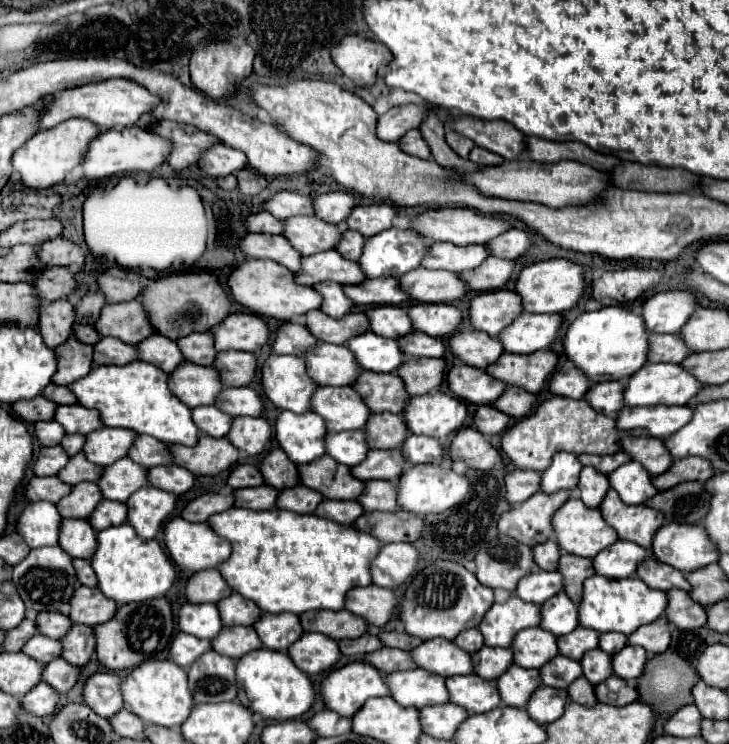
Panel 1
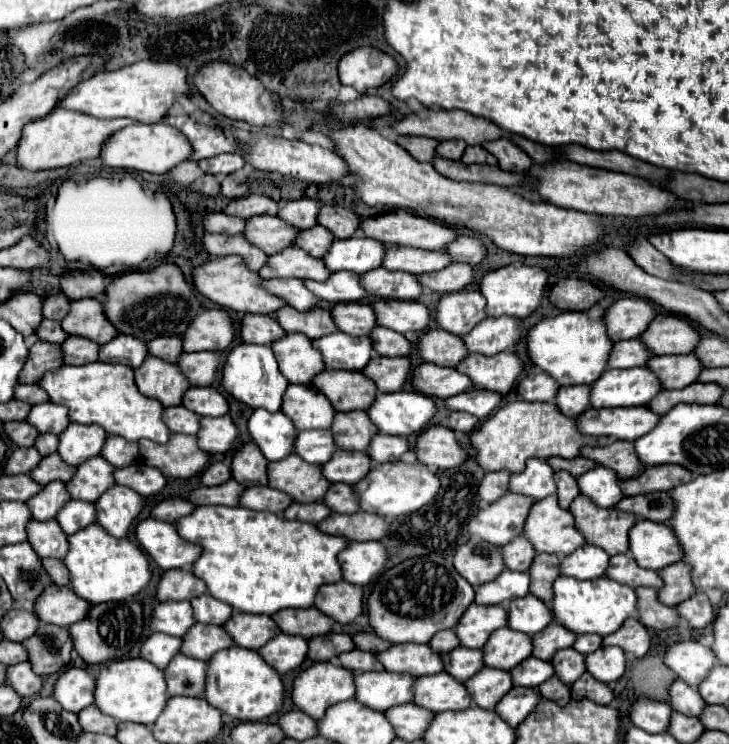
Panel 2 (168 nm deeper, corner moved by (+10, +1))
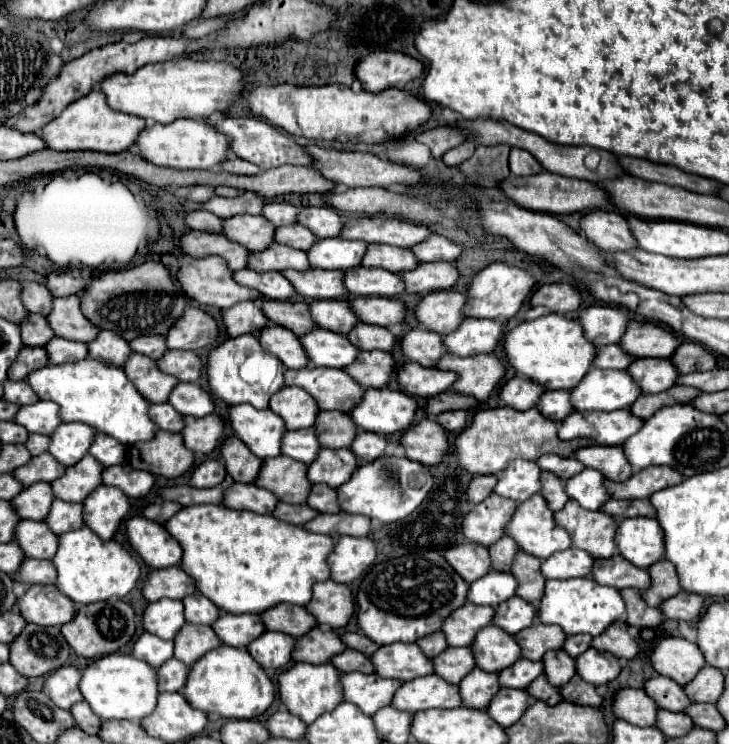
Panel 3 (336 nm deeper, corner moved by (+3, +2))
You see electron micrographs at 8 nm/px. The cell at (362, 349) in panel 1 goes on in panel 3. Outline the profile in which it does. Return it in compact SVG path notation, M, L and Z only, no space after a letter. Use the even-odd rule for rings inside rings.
M311 329L299 337L309 361L315 367L339 367L351 365L359 353L345 335L331 333L327 329Z

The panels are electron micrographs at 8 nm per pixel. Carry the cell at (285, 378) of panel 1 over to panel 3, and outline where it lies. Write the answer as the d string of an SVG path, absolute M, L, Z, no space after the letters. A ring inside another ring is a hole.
M251 333L231 337L231 339L223 341L221 345L213 347L207 353L207 365L205 367L207 367L209 391L215 397L223 399L227 405L249 403L255 409L267 409L269 397L285 385L283 383L283 365L277 361L277 357L267 353L261 347L259 339Z

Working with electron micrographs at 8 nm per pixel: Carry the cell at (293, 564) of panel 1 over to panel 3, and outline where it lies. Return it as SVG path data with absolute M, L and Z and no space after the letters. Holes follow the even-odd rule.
M195 505L179 509L179 513L175 513L163 527L183 549L179 567L195 579L195 587L201 595L227 613L263 613L263 609L283 601L307 605L311 599L311 585L329 579L329 567L325 559L333 549L333 539L327 535L309 533L303 527L279 521L273 515L233 511L223 505Z

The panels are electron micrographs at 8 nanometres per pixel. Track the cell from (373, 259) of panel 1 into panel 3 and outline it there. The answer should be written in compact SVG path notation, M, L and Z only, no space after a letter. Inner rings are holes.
M339 237L315 241L311 249L307 249L307 259L311 261L311 267L319 269L349 269L355 265L361 265L363 253L367 249L367 243L363 241L345 241Z

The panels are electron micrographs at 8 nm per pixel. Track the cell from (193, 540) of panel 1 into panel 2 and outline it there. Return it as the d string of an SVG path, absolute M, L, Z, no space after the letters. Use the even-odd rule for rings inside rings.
M156 518L142 520L136 526L136 538L162 570L192 568L202 552L202 546L180 538L176 524Z

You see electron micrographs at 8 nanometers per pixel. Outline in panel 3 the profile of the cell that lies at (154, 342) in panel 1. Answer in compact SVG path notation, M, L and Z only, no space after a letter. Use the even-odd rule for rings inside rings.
M99 331L99 335L87 343L87 351L89 359L103 361L115 367L123 367L123 363L131 355L129 343L123 341L123 337L119 337L117 333L107 333L107 331Z

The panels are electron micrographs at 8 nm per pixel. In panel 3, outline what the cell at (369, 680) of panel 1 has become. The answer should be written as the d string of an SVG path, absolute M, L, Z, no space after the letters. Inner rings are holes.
M295 663L291 669L283 671L277 679L279 685L279 699L287 707L289 713L305 721L307 725L313 723L319 715L335 709L343 701L339 689L339 671L331 663L323 665L309 665L309 663Z

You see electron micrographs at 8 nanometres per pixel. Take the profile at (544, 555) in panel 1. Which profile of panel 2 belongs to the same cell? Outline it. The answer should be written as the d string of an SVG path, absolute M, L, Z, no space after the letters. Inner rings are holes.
M520 536L508 546L504 546L504 558L508 558L508 568L518 572L528 572L532 566L532 560L536 558L534 546L528 542L528 538Z

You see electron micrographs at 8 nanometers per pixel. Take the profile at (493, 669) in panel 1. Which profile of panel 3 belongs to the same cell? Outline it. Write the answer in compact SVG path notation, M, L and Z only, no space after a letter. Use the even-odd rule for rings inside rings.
M449 647L437 657L433 657L431 661L433 661L435 675L455 685L475 667L473 653L469 651L469 647Z

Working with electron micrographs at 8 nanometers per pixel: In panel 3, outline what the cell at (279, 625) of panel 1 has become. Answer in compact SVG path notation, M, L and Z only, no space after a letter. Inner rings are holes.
M221 613L217 621L211 625L211 629L215 629L215 635L223 645L243 649L265 631L263 623L259 623L259 615L233 615L233 613Z

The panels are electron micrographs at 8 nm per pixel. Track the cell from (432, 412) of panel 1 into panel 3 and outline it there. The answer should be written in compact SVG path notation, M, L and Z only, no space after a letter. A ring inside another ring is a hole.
M365 389L363 399L351 409L351 421L357 429L377 435L391 435L405 431L415 417L417 403L403 391L393 389Z

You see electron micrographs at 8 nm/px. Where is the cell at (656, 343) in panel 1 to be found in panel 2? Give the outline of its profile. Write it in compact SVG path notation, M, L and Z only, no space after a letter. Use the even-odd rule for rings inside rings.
M624 340L616 342L612 348L612 358L608 360L608 366L616 368L632 368L632 366L646 366L646 362L652 358L652 352L642 344L642 340Z

